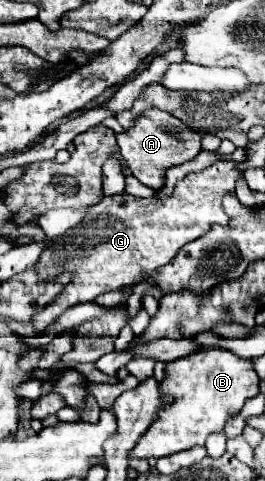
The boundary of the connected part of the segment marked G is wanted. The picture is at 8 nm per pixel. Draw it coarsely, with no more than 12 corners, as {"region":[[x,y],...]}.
{"region":[[220,160],[166,198],[104,196],[44,246],[72,278],[32,316],[42,334],[154,268],[212,224],[242,172]]}

